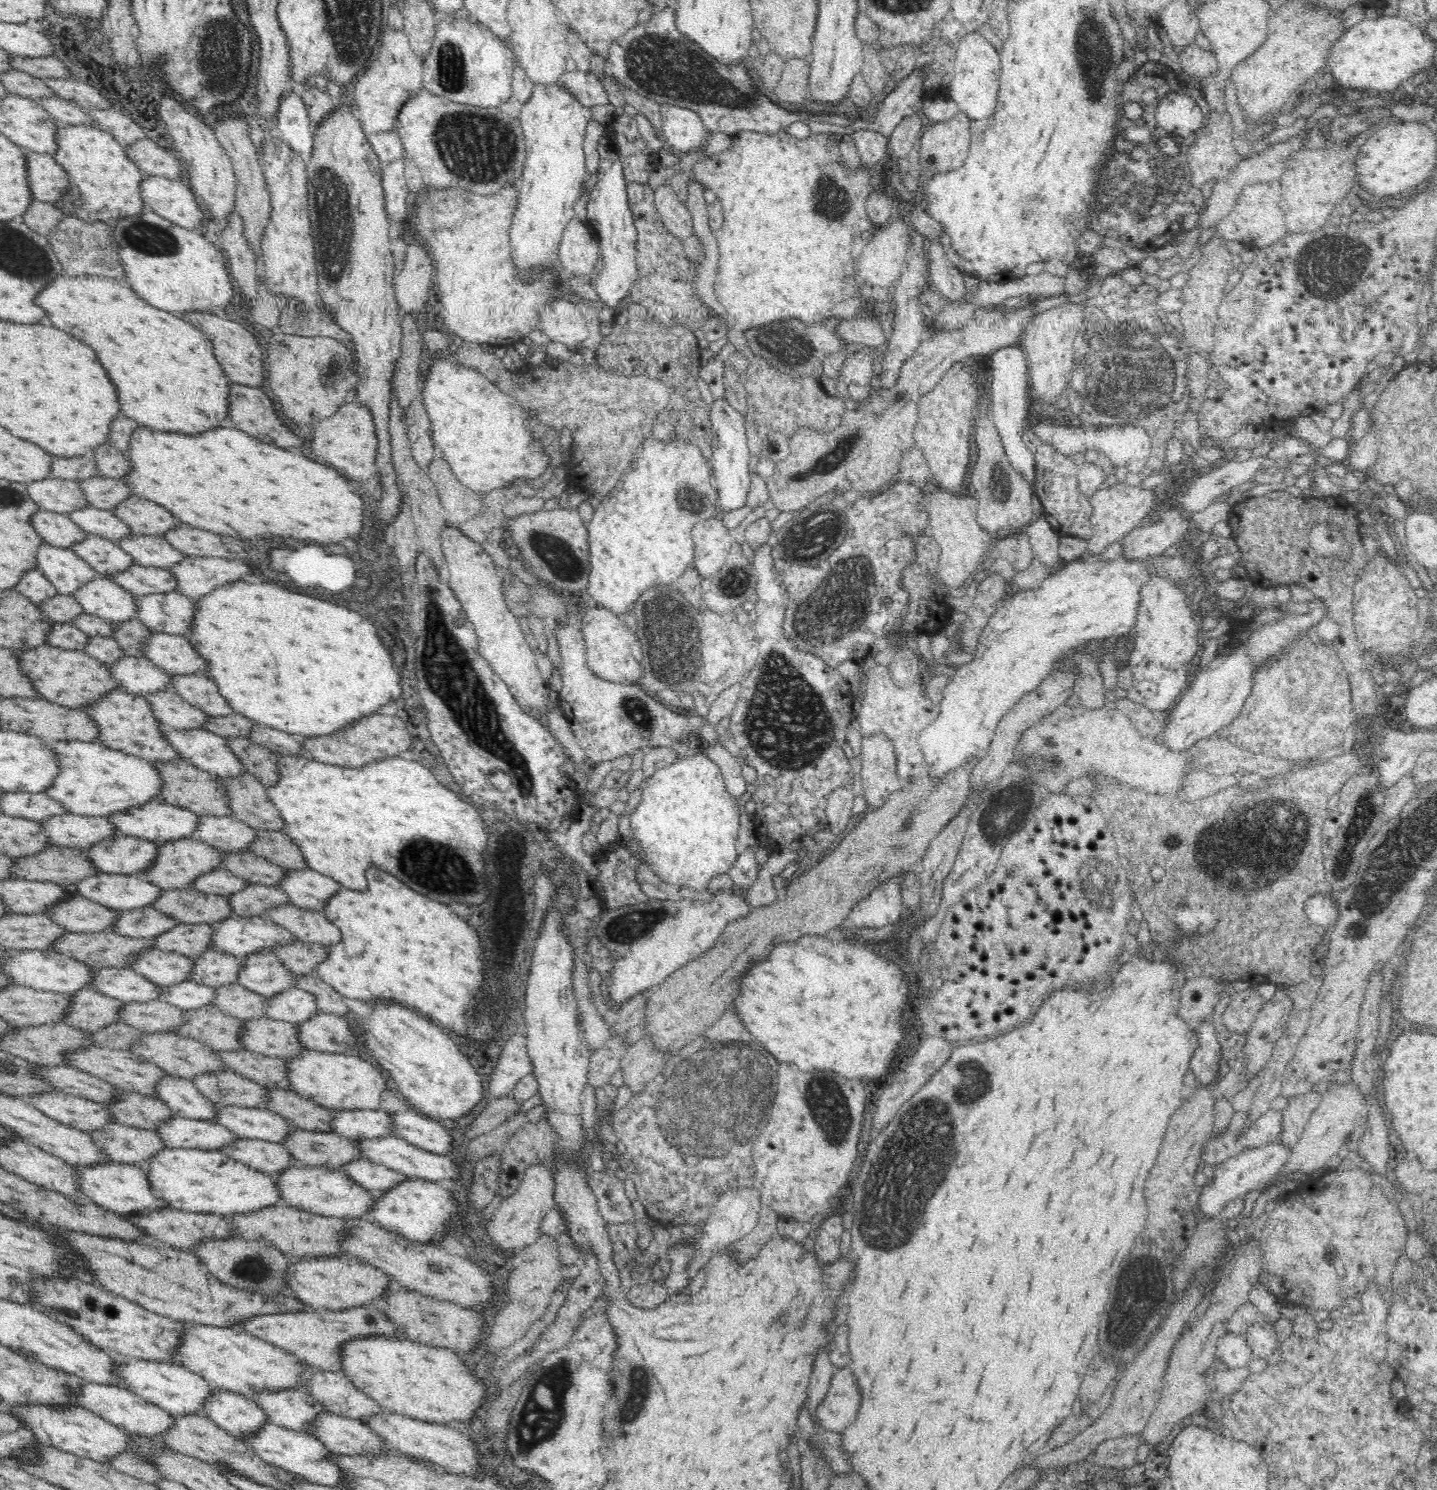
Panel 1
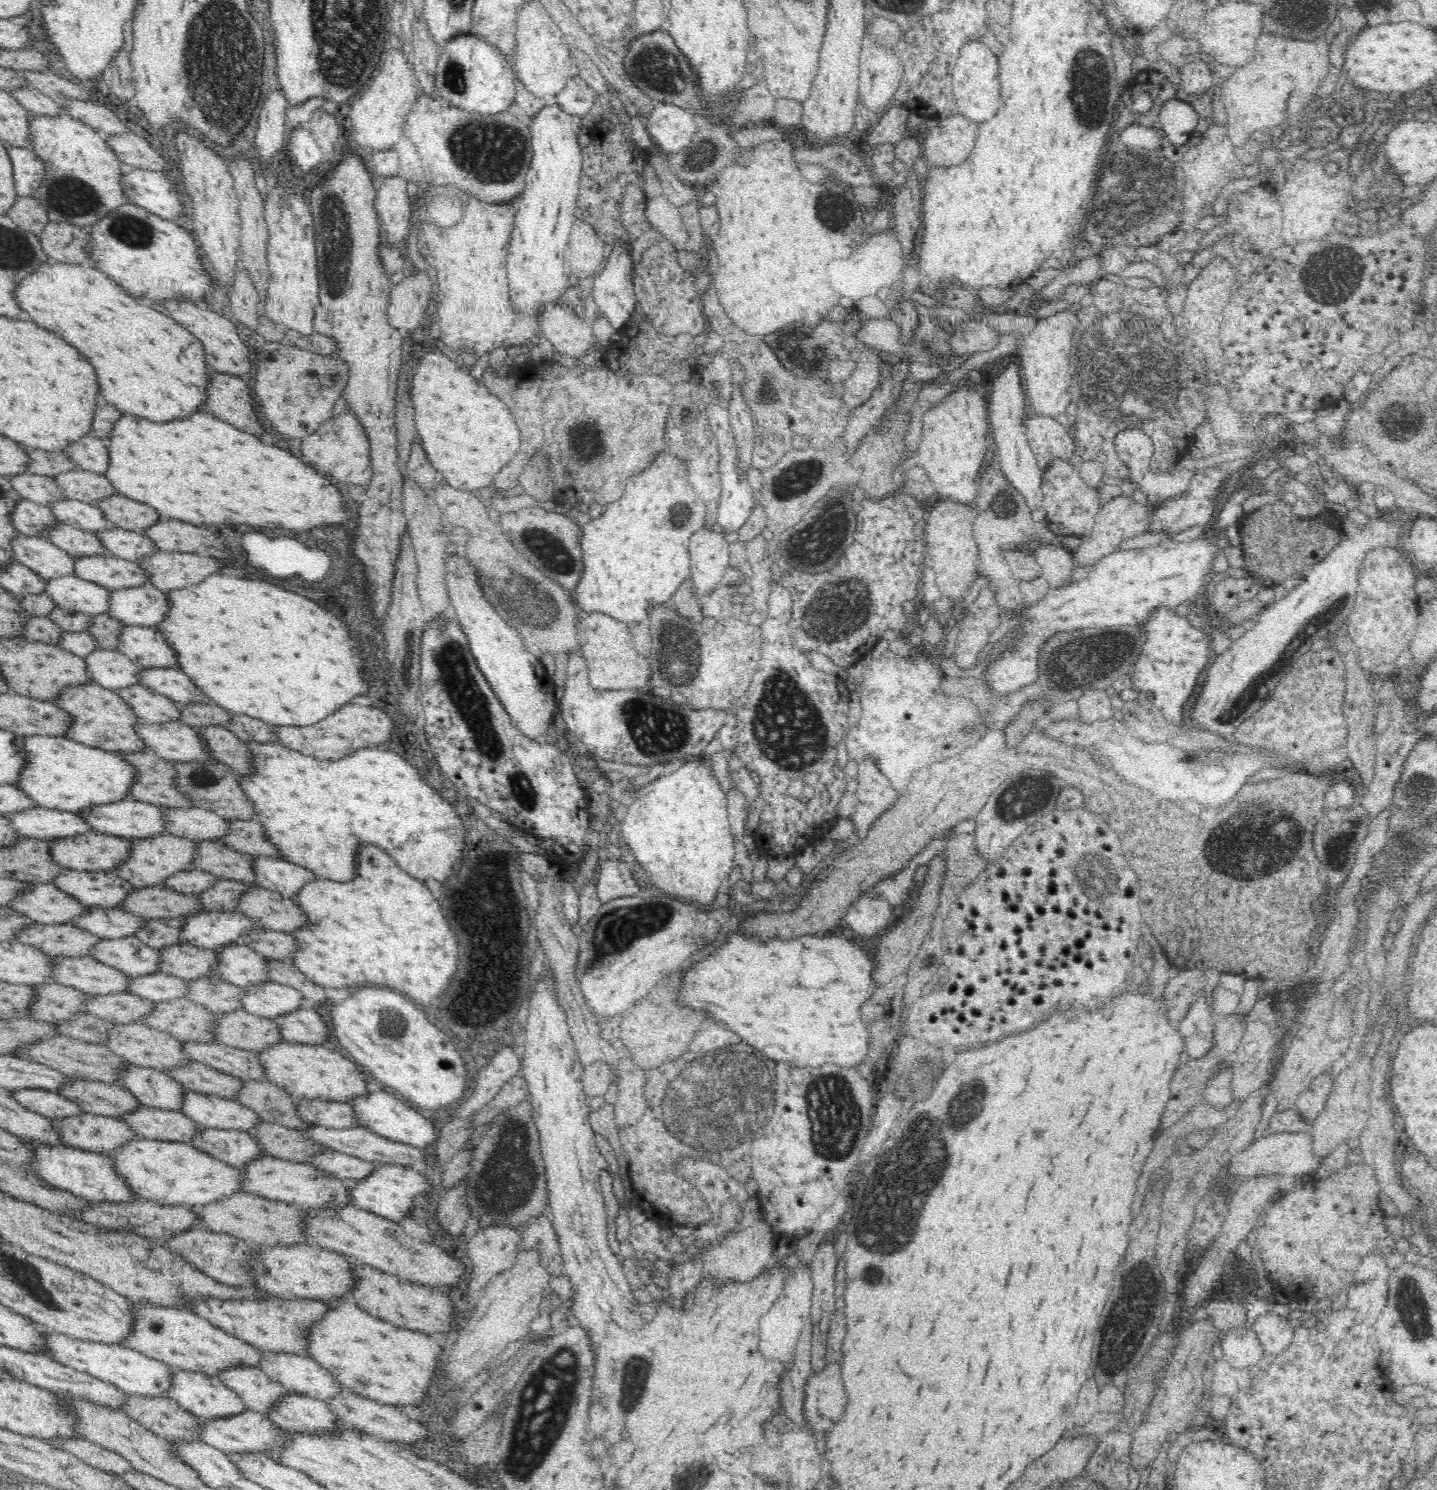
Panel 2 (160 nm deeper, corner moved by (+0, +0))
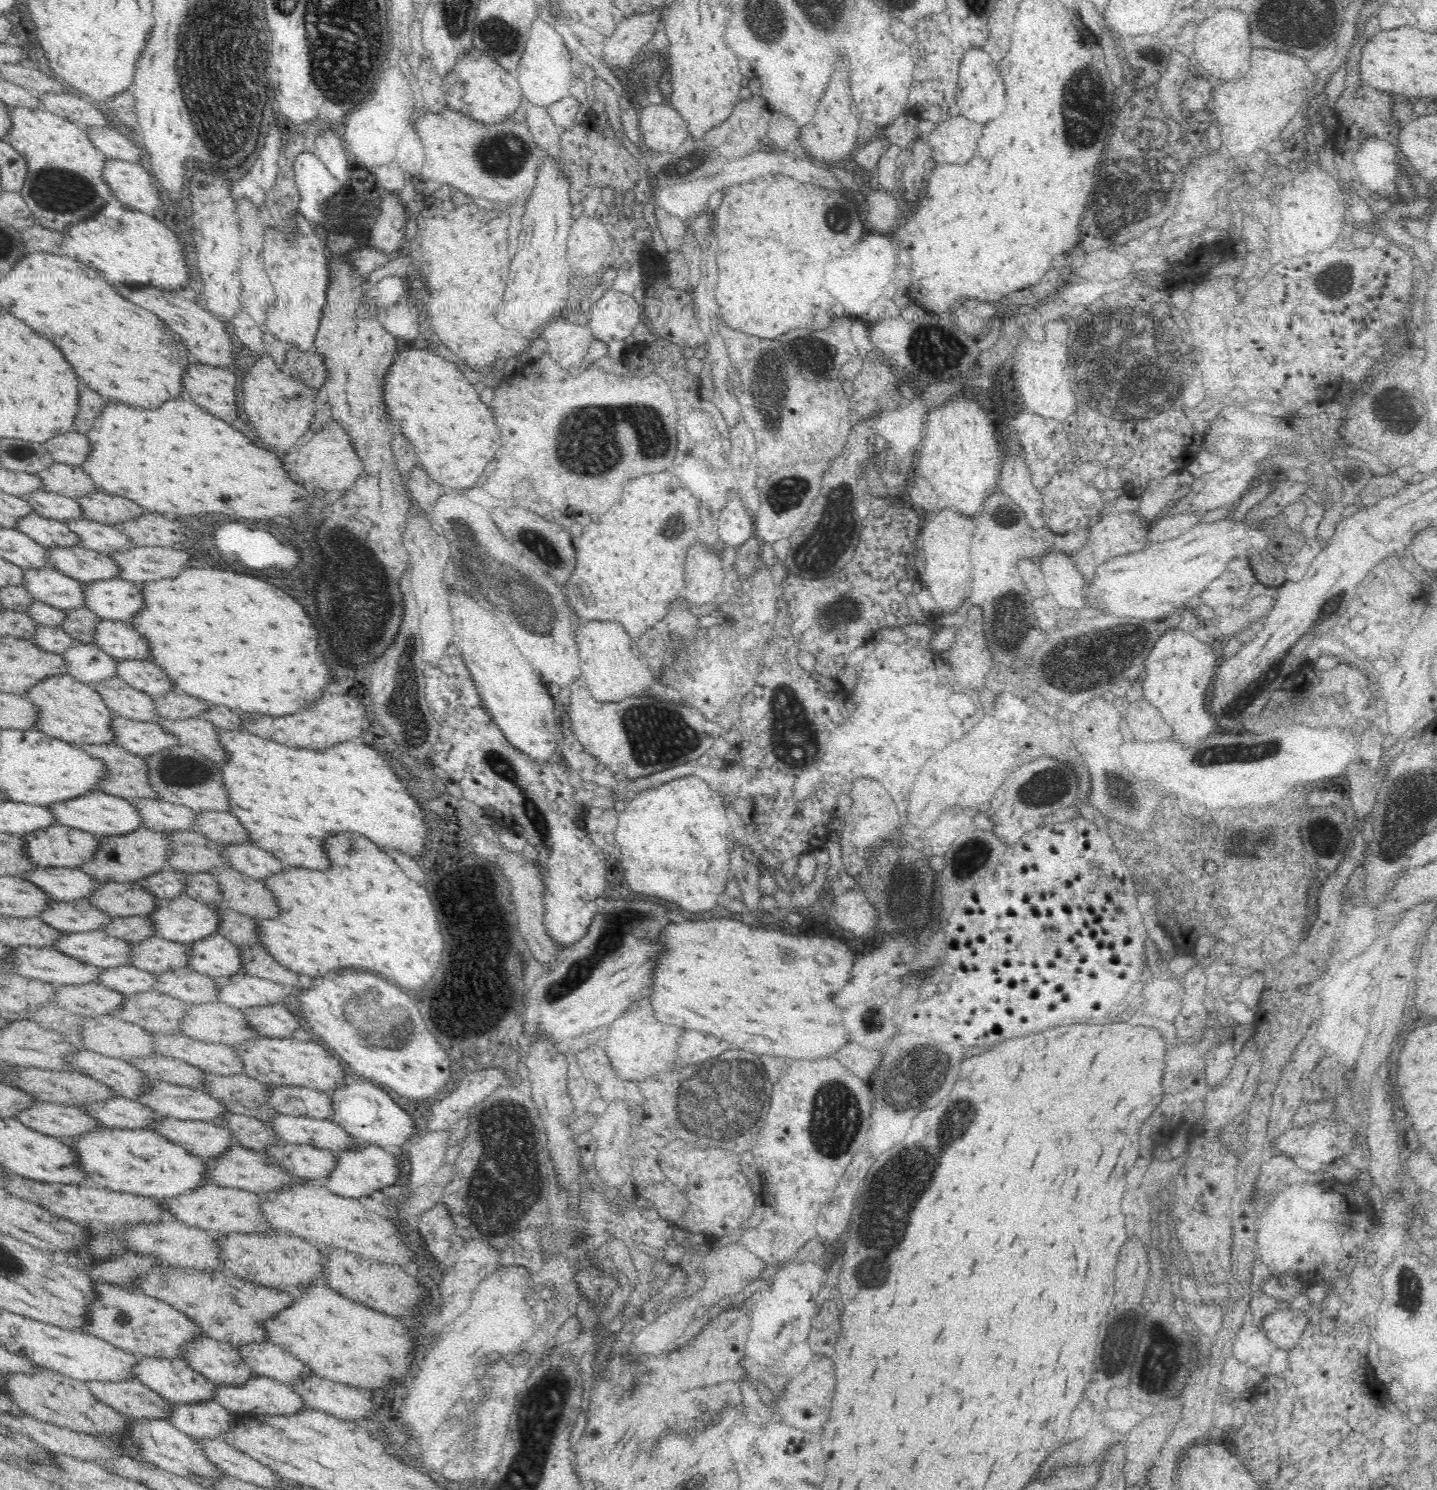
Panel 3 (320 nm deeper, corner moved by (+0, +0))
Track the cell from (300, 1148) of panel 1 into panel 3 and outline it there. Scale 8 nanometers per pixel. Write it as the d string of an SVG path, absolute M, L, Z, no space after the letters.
M228 1113L225 1119L235 1142L252 1150L262 1152L264 1148L280 1140L270 1125L257 1119L234 1113Z

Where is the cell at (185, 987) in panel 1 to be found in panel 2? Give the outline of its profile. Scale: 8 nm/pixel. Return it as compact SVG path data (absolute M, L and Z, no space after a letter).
M151 973L144 976L130 976L128 990L133 995L152 1002L162 1000L175 1000L186 994L186 981L166 973Z

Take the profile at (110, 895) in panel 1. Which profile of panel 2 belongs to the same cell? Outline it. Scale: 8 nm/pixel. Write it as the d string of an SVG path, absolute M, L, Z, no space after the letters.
M70 869L63 872L52 882L57 888L78 900L83 906L88 908L96 907L117 907L134 890L134 886L119 878L113 870L106 873L98 871L74 871Z

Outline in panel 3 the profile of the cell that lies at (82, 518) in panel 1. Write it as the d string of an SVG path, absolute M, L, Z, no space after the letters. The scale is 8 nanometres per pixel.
M34 490L22 496L32 507L32 513L42 515L48 519L66 522L71 519L84 519L80 505L73 497L57 495L56 493Z

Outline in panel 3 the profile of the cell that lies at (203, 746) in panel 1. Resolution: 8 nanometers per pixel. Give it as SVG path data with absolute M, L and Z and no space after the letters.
M121 717L117 723L119 743L123 749L135 755L160 752L164 748L177 746L176 737L164 732L151 721L140 722Z

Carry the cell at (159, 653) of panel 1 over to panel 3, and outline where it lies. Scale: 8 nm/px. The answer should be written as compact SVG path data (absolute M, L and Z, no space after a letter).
M101 617L94 626L92 640L94 645L116 659L146 659L150 654L148 641L138 633L131 619Z

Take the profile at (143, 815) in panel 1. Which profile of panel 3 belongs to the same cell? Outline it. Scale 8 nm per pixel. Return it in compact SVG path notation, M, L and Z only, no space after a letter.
M90 790L76 799L66 800L54 807L56 820L61 825L69 825L75 829L86 831L95 836L114 836L134 832L142 826L138 811L132 806L132 802L117 796L106 794L102 791Z

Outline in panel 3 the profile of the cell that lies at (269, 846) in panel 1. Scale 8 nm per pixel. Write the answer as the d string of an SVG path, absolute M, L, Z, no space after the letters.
M196 811L191 830L198 831L223 847L230 844L248 843L248 833L238 817L229 811Z

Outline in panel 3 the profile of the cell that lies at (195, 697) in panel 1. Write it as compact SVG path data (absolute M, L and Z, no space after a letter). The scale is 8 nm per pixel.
M138 658L116 659L117 677L149 695L164 694L173 688L170 677L152 661Z

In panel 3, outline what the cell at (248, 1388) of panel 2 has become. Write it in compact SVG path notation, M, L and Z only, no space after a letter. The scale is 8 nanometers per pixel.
M205 1333L194 1336L183 1347L180 1359L216 1385L242 1385L253 1374L232 1344Z

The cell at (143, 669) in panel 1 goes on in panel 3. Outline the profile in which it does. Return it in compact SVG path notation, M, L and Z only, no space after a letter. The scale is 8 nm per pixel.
M75 642L60 655L67 675L85 684L117 677L116 658L93 643Z

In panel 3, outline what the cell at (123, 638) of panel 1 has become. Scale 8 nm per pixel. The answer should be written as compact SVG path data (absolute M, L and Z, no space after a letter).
M91 604L80 608L66 609L64 620L58 628L64 630L68 638L75 639L76 642L93 643L94 626L98 624L101 617Z

